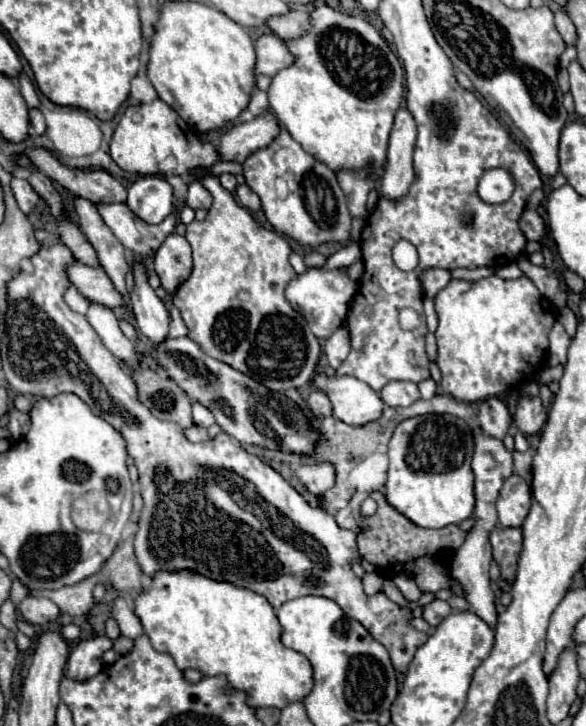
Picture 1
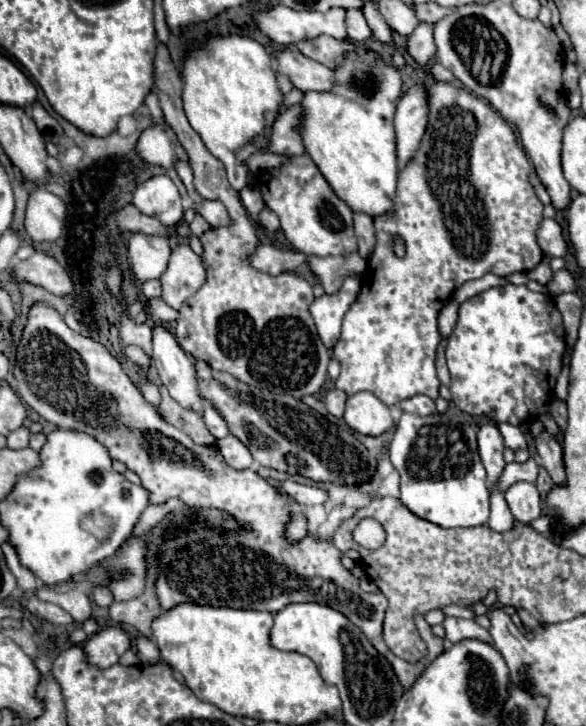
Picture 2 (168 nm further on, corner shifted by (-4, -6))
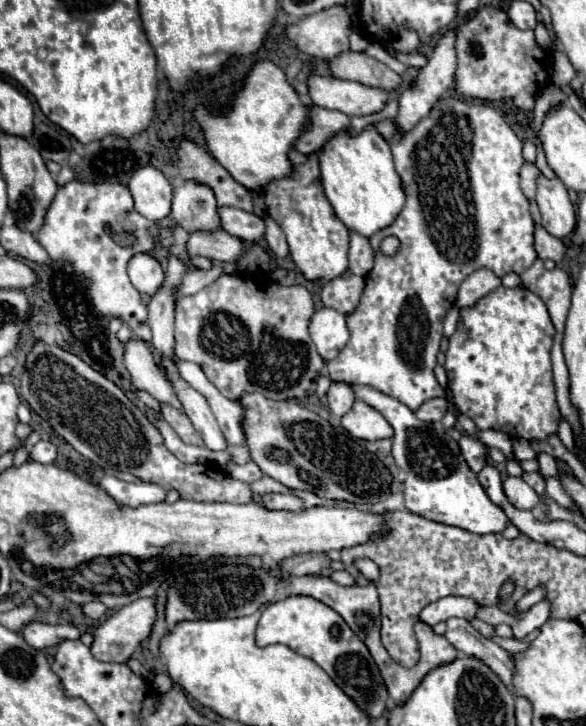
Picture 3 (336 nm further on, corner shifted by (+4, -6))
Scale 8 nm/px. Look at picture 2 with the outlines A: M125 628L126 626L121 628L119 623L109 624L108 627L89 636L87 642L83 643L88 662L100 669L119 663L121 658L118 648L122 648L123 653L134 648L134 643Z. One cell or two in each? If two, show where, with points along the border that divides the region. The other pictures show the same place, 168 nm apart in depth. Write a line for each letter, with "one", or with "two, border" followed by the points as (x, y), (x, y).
A: one

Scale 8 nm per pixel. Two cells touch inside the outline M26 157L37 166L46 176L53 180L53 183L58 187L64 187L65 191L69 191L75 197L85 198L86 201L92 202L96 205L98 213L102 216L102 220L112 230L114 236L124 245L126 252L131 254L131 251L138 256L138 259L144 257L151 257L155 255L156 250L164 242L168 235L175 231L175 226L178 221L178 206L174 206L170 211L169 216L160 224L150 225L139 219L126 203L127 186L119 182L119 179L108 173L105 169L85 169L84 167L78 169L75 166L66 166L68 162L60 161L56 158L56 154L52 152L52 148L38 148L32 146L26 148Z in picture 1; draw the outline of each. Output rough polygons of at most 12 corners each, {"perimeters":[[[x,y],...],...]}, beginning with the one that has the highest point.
{"perimeters":[[[52,148],[26,157],[75,197],[124,202],[127,186],[105,169],[66,166]],[[124,202],[95,204],[114,236],[138,259],[175,231],[178,206],[160,224]]]}

